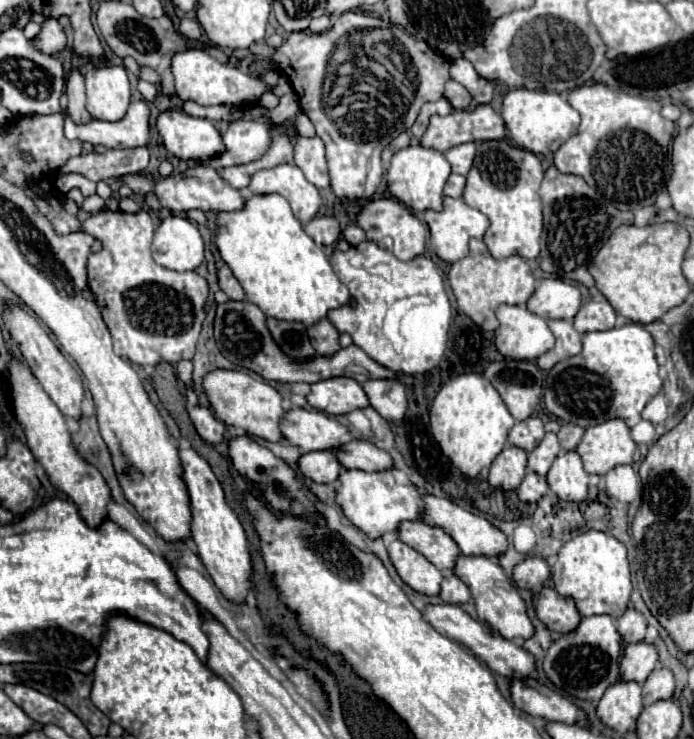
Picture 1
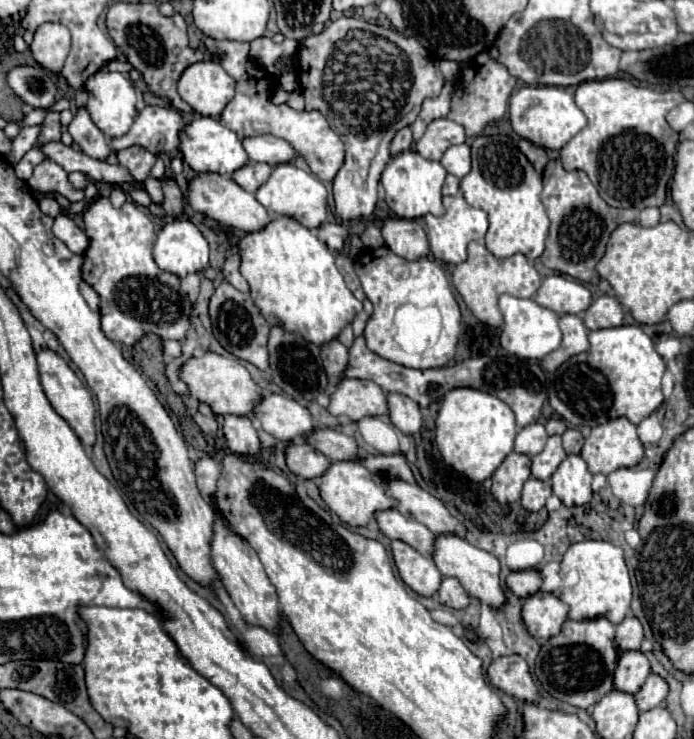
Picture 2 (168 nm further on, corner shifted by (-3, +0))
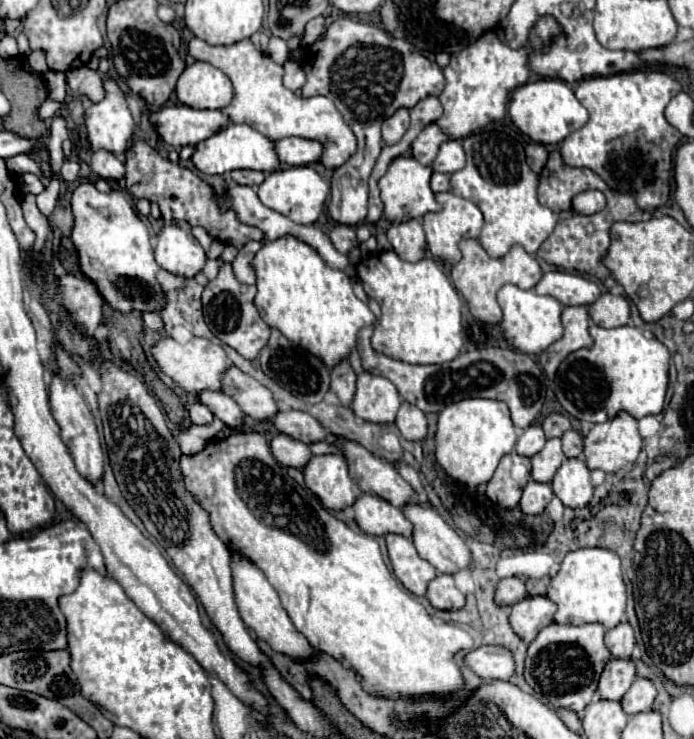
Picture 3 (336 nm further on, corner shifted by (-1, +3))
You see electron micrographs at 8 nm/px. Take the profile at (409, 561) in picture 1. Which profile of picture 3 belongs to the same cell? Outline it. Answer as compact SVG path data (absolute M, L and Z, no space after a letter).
M385 535L385 541L387 541L387 551L395 577L411 593L419 597L425 595L429 581L435 579L437 575L435 567L417 555L411 539L403 535Z

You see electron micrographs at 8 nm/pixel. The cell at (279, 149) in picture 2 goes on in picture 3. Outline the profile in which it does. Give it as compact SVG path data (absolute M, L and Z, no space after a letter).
M287 137L277 141L277 153L281 163L287 167L297 165L313 165L321 161L323 155L323 143L315 139L303 139L303 137Z

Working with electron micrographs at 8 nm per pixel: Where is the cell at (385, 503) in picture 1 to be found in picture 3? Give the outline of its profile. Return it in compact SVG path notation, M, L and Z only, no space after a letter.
M339 453L313 455L303 467L303 477L305 485L331 511L353 505L361 495L359 485L349 477L345 457Z

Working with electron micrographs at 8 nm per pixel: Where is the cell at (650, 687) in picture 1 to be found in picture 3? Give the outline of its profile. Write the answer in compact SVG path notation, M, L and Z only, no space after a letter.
M635 679L633 685L629 687L629 691L621 697L621 707L631 717L631 715L637 715L641 711L649 711L655 697L657 697L657 691L655 691L653 681Z

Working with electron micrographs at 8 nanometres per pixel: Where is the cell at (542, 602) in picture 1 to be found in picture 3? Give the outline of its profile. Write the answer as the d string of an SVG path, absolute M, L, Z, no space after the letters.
M525 597L511 607L509 623L525 643L531 643L543 627L553 623L555 609L549 597Z

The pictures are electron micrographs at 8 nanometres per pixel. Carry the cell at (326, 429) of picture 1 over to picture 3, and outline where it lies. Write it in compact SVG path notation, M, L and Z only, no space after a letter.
M233 365L221 377L221 391L233 397L241 411L257 421L269 421L277 413L271 391Z

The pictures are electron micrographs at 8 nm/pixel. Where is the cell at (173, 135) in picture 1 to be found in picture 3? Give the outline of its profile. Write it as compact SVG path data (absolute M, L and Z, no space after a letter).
M231 123L225 129L217 131L213 137L197 143L197 151L191 159L193 159L193 165L205 175L221 175L233 169L255 169L263 173L281 169L275 141L249 125L237 125L237 123Z

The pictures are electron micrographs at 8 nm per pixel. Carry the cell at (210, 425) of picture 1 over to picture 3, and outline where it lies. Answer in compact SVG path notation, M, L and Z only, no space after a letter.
M195 403L189 407L189 417L195 425L209 425L213 421L213 413L201 403Z

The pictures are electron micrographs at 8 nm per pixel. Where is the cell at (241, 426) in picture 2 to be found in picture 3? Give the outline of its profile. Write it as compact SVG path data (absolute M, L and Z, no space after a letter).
M199 391L197 399L207 405L215 417L219 417L227 427L237 427L243 423L243 411L239 405L223 391Z

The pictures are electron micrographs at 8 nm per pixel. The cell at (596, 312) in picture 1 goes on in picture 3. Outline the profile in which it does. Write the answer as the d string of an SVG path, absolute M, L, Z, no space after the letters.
M611 293L601 295L593 305L587 307L589 317L599 327L621 327L629 323L629 301L625 297L615 297Z

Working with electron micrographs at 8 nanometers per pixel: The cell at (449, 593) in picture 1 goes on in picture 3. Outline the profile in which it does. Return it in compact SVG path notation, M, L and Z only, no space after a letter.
M437 575L427 587L427 599L441 611L457 611L465 605L465 595L455 587L451 575Z

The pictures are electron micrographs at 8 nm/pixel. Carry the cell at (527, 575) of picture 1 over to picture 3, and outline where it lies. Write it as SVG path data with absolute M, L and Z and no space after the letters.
M507 577L507 579L501 579L497 583L497 591L495 591L497 603L515 605L515 603L519 603L525 597L527 597L527 589L525 589L525 583L521 579Z

